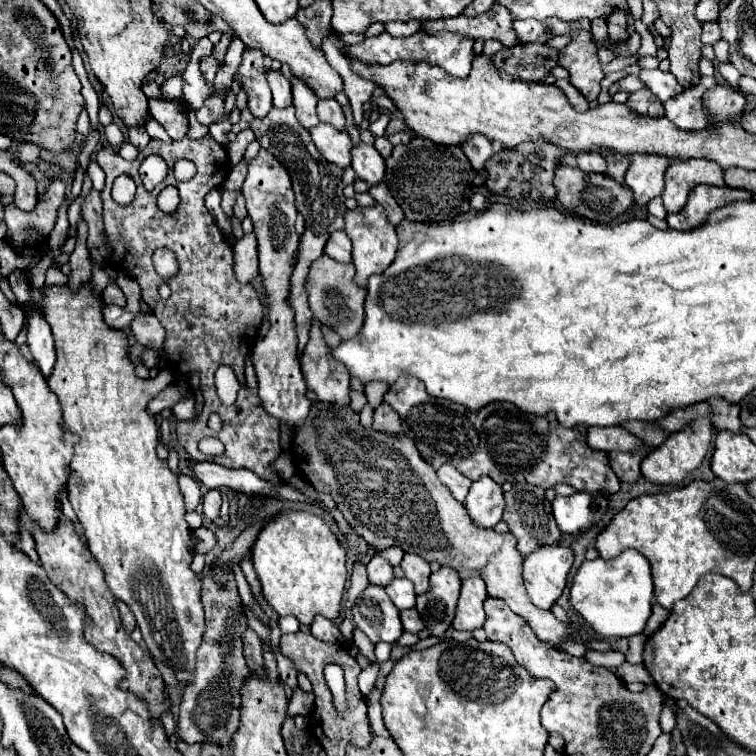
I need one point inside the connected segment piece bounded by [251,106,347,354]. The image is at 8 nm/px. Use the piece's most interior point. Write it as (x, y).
(317, 184)

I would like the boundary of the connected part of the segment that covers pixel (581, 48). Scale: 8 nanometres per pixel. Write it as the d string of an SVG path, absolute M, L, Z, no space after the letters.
M573 30L571 36L571 44L559 52L559 64L569 70L571 84L593 102L597 100L605 76L597 58L597 44L591 40L591 32L587 30Z

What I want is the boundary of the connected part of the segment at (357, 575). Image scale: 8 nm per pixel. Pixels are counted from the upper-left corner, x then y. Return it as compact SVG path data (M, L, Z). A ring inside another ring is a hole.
M353 564L353 574L351 574L351 588L349 588L349 592L347 592L347 604L345 604L345 608L347 608L347 618L351 620L351 606L353 606L353 600L365 590L365 566L363 564Z

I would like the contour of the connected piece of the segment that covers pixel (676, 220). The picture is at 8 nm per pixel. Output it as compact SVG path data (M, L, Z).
M697 186L691 192L685 208L677 214L667 214L665 220L671 228L691 230L691 228L701 226L715 208L721 208L735 200L751 200L751 198L753 198L753 194L749 190L741 190L741 188Z

